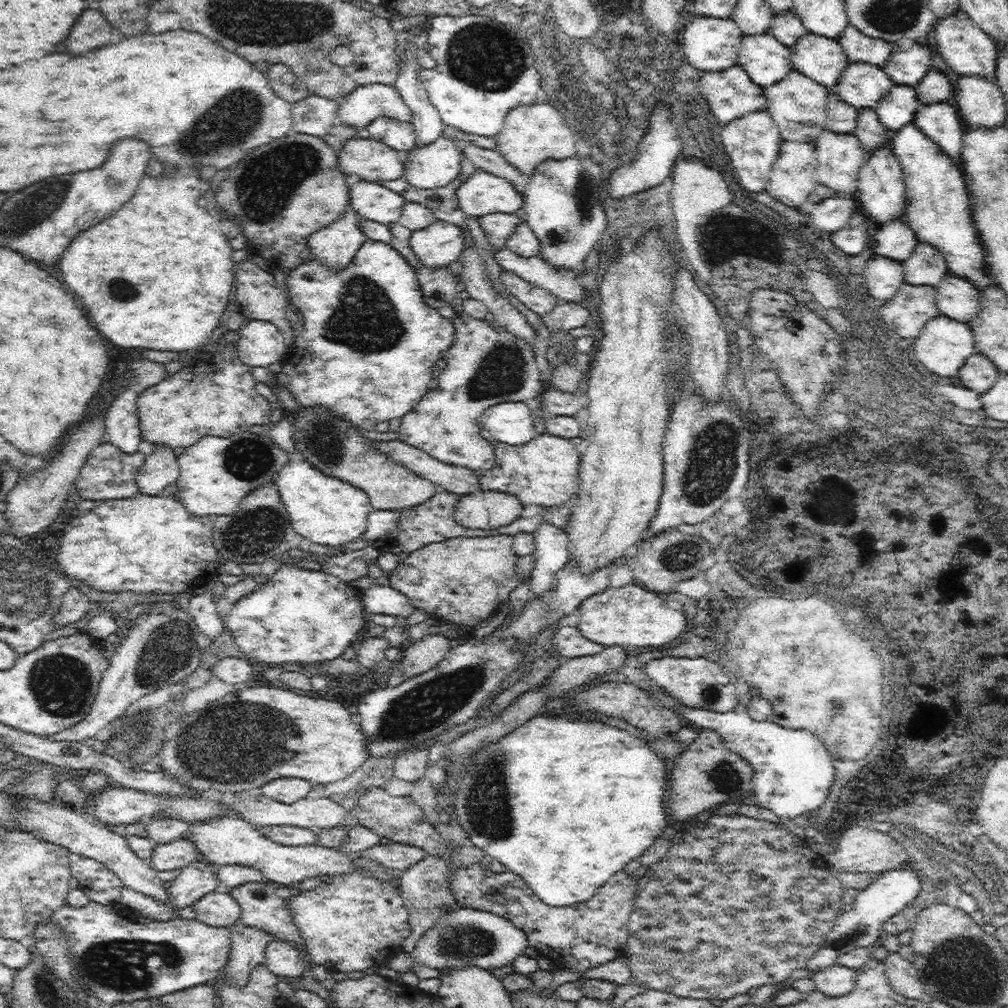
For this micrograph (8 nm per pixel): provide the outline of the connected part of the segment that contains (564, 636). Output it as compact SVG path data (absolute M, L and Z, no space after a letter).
M572 626L557 628L551 638L551 644L554 644L556 651L560 654L560 659L563 660L598 654L600 650L605 649L602 644L592 642L582 636L578 627Z

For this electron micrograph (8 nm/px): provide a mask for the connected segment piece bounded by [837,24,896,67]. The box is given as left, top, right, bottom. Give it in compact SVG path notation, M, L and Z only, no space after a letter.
M850 24L840 34L837 41L844 49L850 63L864 61L879 67L883 67L890 60L892 50L896 47L895 43L866 36Z

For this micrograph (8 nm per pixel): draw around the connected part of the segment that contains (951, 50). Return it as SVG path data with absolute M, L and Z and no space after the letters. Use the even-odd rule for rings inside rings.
M958 10L954 16L937 19L934 24L937 51L946 64L961 75L976 75L992 81L996 78L997 42L982 30L966 11Z

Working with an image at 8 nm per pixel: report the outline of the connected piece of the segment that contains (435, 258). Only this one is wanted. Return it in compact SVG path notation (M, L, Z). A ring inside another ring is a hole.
M442 220L430 225L411 234L410 247L422 265L428 268L447 267L462 252L466 232Z

